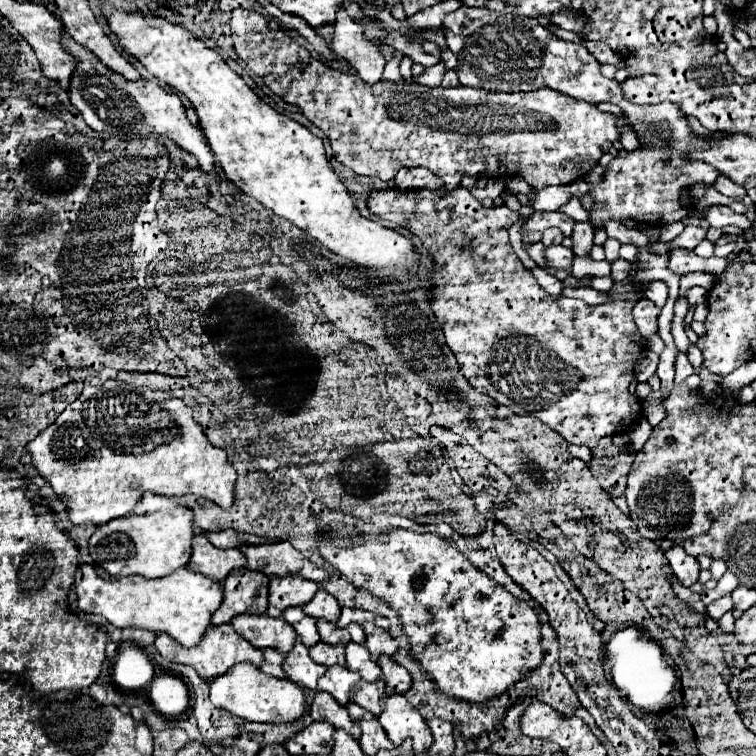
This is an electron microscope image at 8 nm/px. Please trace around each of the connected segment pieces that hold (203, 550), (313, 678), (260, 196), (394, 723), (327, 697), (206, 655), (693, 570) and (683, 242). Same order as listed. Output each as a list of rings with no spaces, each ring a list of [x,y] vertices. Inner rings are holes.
[[[197,534],[193,538],[193,554],[187,568],[201,572],[209,578],[223,580],[231,570],[245,568],[245,566],[247,566],[247,560],[237,548],[231,548],[231,550],[215,548],[205,534]]]
[[[297,640],[293,650],[287,654],[283,668],[287,672],[287,678],[291,678],[299,686],[309,688],[313,692],[317,692],[317,680],[327,672],[325,666],[311,660],[309,650],[307,650],[307,646],[301,644],[301,640]]]
[[[107,2],[101,4],[101,14],[127,54],[137,58],[155,78],[189,98],[217,164],[221,164],[223,174],[241,192],[259,200],[277,216],[287,218],[331,252],[367,270],[409,268],[419,262],[411,240],[359,214],[347,188],[337,180],[325,156],[323,140],[299,122],[267,106],[243,78],[235,74],[215,50],[203,46],[193,32],[165,18],[125,12]]]
[[[387,696],[385,700],[387,708],[381,712],[379,722],[385,728],[389,740],[399,746],[405,738],[413,740],[415,754],[427,752],[433,744],[433,734],[421,714],[407,702],[405,696]]]
[[[317,692],[317,696],[313,698],[313,702],[309,706],[309,714],[315,722],[325,720],[325,722],[331,722],[335,728],[349,732],[353,738],[361,736],[361,728],[351,720],[347,710],[331,694]]]
[[[223,624],[223,626],[211,626],[203,638],[203,642],[199,642],[193,648],[185,648],[179,642],[175,642],[173,638],[169,638],[167,634],[159,634],[155,640],[155,648],[161,652],[163,658],[171,660],[171,662],[179,662],[179,664],[187,664],[193,666],[197,670],[197,674],[205,680],[217,678],[221,674],[225,674],[231,666],[239,664],[239,662],[251,662],[255,666],[263,664],[263,650],[251,646],[249,642],[245,642],[239,634],[235,634],[233,626]]]
[[[675,544],[673,548],[669,548],[665,552],[665,558],[667,558],[667,562],[669,562],[671,570],[673,570],[673,576],[685,588],[689,588],[689,586],[693,586],[697,582],[697,578],[699,578],[699,564],[697,564],[697,560],[693,556],[689,556],[683,550],[681,544]]]
[[[685,226],[685,230],[671,242],[675,246],[681,246],[681,248],[687,248],[687,250],[693,250],[707,234],[707,228],[701,228],[701,226]]]

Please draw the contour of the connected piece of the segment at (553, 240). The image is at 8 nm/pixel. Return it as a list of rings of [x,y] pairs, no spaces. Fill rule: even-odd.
[[[549,228],[549,230],[543,232],[543,240],[541,242],[545,246],[551,246],[551,244],[561,244],[561,240],[563,240],[563,232],[559,228]]]

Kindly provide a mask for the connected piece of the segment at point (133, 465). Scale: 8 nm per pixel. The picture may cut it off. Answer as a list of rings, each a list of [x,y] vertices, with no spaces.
[[[107,380],[101,386],[91,386],[91,396],[81,398],[79,402],[79,408],[67,406],[55,424],[27,444],[27,450],[33,456],[33,466],[69,506],[67,516],[73,524],[95,522],[101,526],[113,518],[125,516],[147,490],[161,496],[197,494],[221,508],[231,508],[235,500],[237,472],[227,462],[225,450],[207,440],[203,428],[193,420],[191,408],[179,398],[161,390],[127,388],[125,382]]]

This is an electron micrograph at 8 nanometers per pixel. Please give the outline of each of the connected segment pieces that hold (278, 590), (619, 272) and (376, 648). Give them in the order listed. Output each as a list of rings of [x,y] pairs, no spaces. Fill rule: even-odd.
[[[297,574],[283,576],[283,578],[271,578],[267,614],[277,618],[289,606],[303,606],[305,602],[309,602],[313,598],[317,588],[319,586],[315,582],[311,582],[303,576],[297,576]]]
[[[613,260],[611,262],[611,280],[613,282],[623,282],[627,276],[629,276],[629,268],[631,268],[631,264],[629,262],[625,262],[625,260]]]
[[[363,624],[363,630],[365,630],[365,646],[367,650],[371,652],[371,656],[377,660],[381,654],[387,654],[387,656],[393,656],[399,648],[399,642],[395,638],[391,638],[391,634],[375,624]]]

